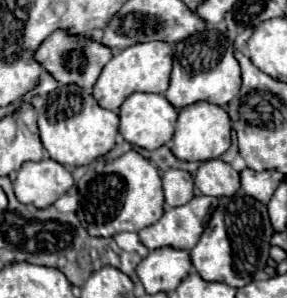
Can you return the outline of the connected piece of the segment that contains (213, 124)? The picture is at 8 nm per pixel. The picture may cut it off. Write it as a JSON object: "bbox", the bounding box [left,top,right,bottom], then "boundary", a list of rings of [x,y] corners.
{"bbox":[169,102,231,160],"boundary":[[[197,102],[179,110],[179,120],[173,138],[169,140],[171,152],[179,160],[213,160],[219,158],[231,146],[231,126],[229,116],[221,106],[209,102]]]}

